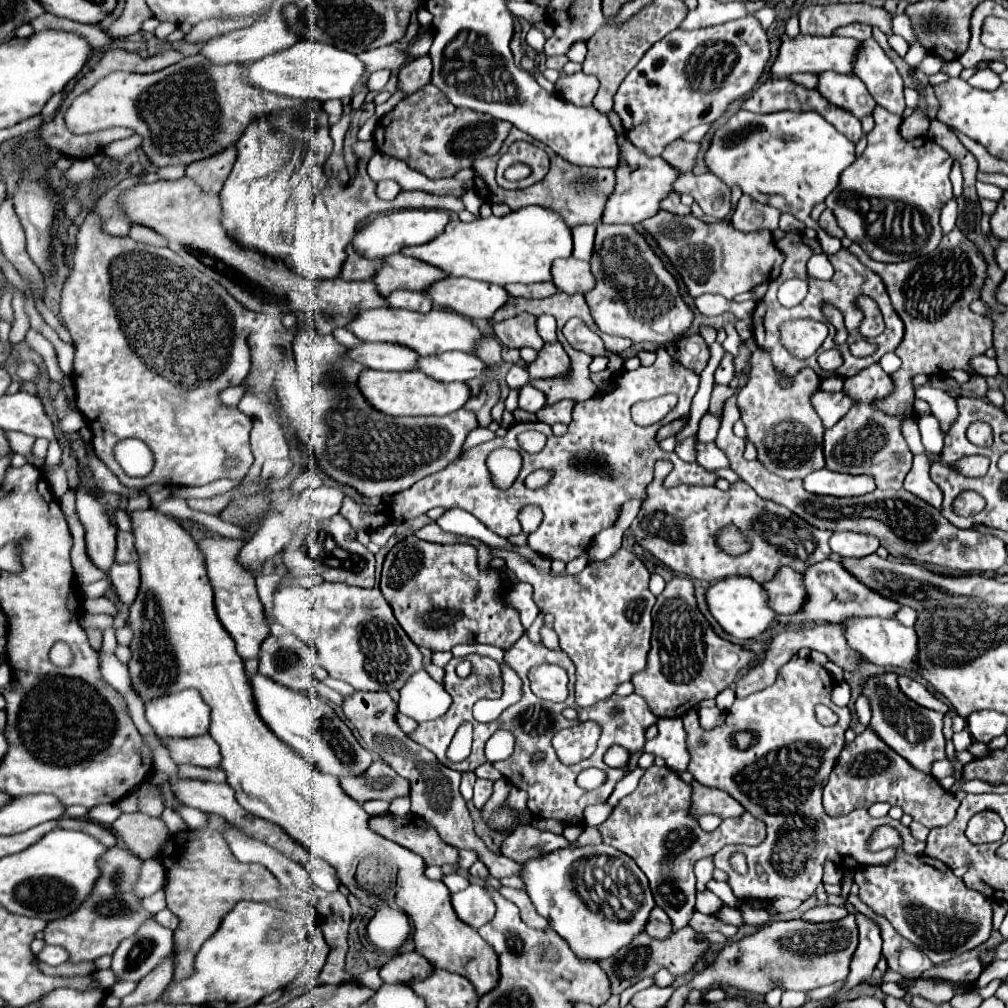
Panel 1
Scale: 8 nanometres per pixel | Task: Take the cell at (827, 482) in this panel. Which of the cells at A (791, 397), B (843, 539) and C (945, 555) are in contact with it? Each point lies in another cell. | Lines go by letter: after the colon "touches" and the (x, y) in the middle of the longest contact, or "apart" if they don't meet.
A: touches (813, 471)
B: apart
C: touches (833, 495)

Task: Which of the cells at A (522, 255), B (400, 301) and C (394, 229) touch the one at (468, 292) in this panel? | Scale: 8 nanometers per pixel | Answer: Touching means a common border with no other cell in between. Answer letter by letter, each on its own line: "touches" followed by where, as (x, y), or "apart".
A: touches (477, 279)
B: touches (431, 300)
C: apart

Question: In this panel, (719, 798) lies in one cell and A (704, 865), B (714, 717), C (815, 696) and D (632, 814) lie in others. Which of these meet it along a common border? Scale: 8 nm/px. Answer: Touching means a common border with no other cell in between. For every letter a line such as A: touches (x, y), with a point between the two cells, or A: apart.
A: apart
B: apart
C: touches (724, 791)
D: touches (691, 802)

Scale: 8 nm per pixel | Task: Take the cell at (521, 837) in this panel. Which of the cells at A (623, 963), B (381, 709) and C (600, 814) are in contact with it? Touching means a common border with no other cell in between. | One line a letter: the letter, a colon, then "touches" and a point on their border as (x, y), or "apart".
A: apart
B: touches (510, 858)
C: apart

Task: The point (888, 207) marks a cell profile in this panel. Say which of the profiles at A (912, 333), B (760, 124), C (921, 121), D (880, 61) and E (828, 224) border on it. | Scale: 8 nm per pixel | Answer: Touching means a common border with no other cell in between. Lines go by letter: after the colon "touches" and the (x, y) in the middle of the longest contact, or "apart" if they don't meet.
A: touches (899, 261)
B: touches (839, 179)
C: touches (907, 139)
D: touches (888, 110)
E: touches (837, 221)

